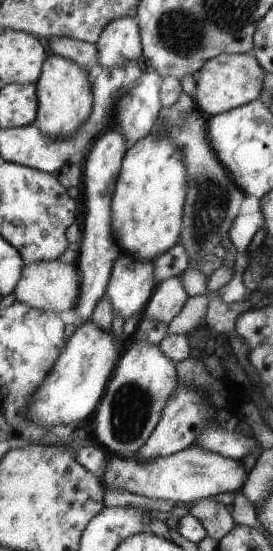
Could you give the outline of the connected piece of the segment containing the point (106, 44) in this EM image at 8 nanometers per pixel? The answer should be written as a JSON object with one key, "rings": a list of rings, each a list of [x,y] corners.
{"rings":[[[124,16],[111,21],[95,43],[98,65],[113,68],[124,66],[129,61],[143,65],[139,35],[140,29],[135,18]]]}

